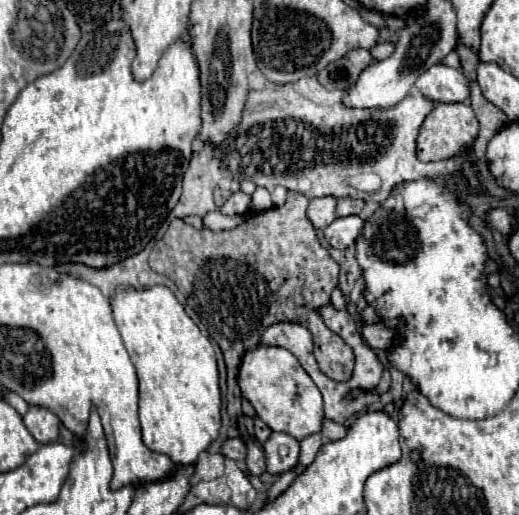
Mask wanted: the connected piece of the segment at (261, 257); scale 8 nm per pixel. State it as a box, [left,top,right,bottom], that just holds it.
[150,191,352,427]

